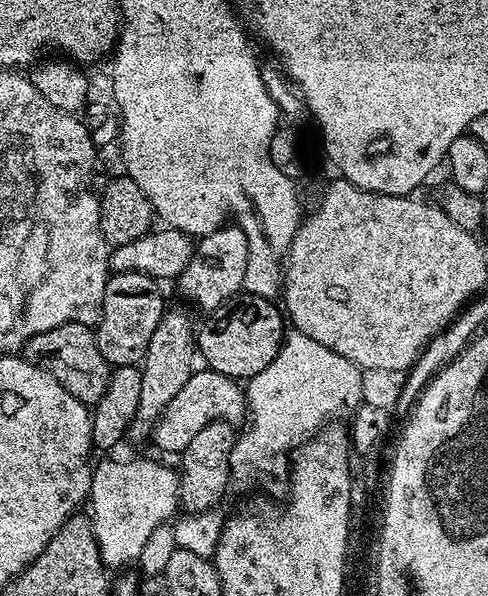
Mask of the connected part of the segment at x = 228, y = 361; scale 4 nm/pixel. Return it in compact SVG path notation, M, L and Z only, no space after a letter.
M241 293L229 299L224 306L207 316L204 324L199 324L196 346L201 360L209 368L237 381L253 379L274 357L278 357L286 334L286 315L273 300L257 295Z

